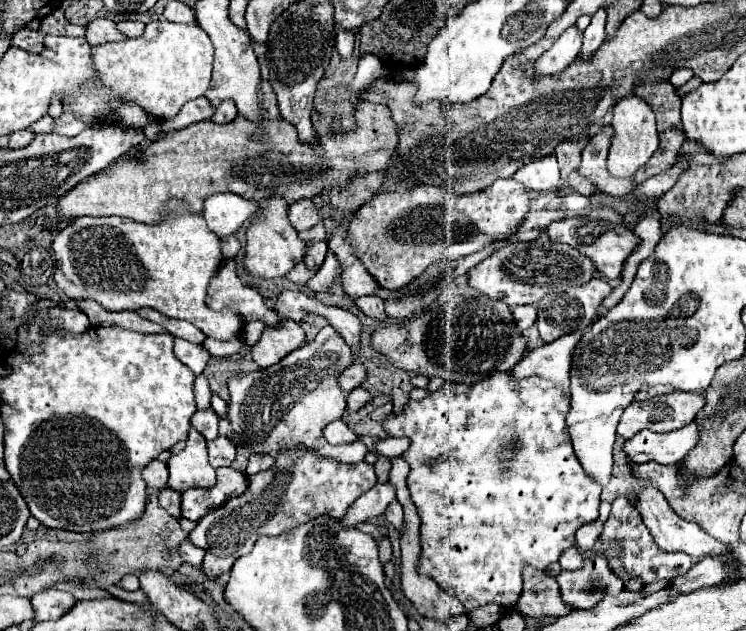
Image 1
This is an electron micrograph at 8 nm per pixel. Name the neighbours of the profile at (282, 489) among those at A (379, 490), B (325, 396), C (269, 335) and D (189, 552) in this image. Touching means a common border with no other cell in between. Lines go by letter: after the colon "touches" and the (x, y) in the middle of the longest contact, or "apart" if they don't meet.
A: touches (357, 498)
B: touches (295, 447)
C: apart
D: touches (199, 547)

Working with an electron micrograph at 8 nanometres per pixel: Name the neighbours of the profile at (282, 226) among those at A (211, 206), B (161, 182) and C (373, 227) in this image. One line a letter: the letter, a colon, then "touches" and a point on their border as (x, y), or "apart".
A: touches (255, 212)
B: touches (277, 195)
C: apart

